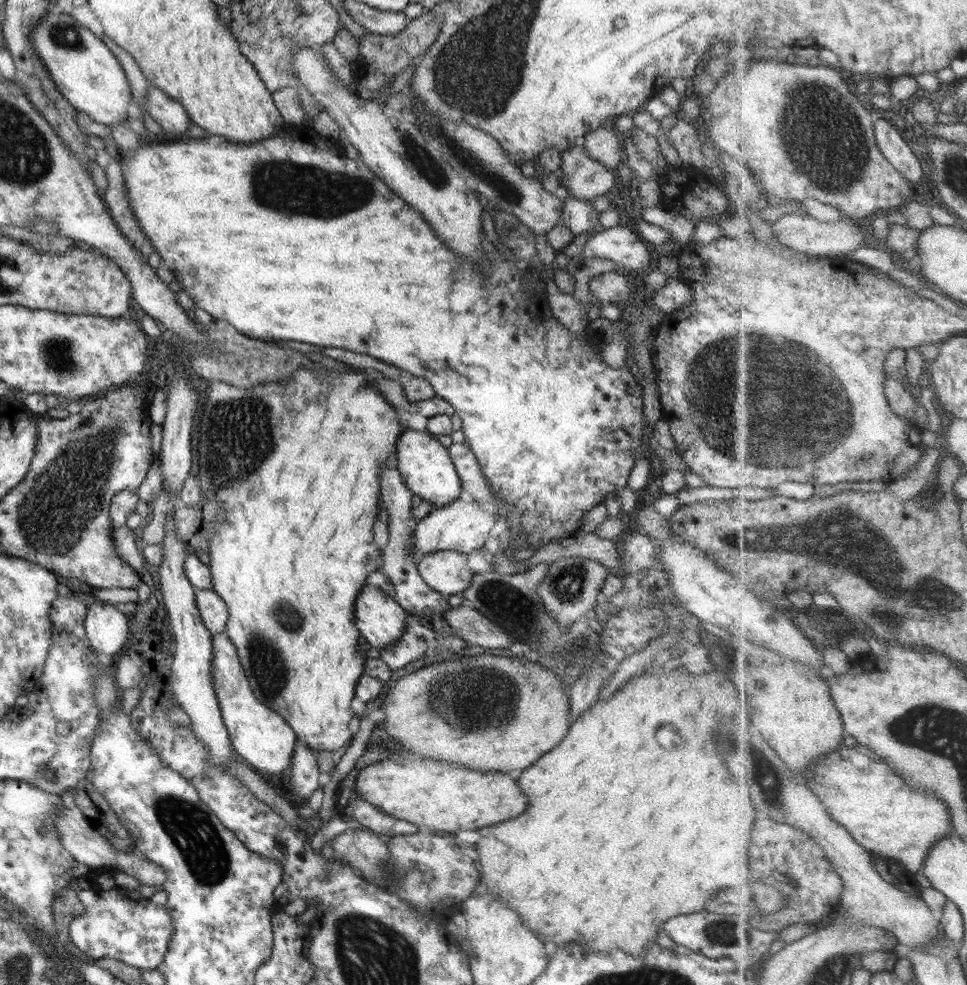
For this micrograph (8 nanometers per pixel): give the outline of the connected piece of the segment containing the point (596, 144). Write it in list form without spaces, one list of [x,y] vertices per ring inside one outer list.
[[[598,127],[598,130],[585,134],[583,146],[586,153],[592,159],[602,163],[606,168],[617,168],[620,160],[624,158],[624,147],[622,147],[622,135],[624,132],[610,128],[606,130]]]

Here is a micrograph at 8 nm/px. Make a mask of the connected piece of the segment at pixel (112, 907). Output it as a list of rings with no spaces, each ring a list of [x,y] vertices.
[[[119,886],[110,890],[97,887],[82,889],[77,895],[84,903],[84,912],[70,922],[68,935],[83,957],[112,957],[134,968],[158,968],[165,958],[170,936],[174,934],[174,919],[165,905],[154,903],[151,898],[144,897],[138,889]]]

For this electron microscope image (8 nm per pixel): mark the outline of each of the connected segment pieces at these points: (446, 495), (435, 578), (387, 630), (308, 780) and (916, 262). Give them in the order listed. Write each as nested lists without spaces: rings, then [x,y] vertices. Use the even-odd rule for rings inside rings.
[[[406,430],[398,437],[395,455],[404,483],[418,498],[432,503],[433,508],[443,507],[459,498],[461,480],[442,439],[426,431]]]
[[[456,551],[428,553],[417,559],[416,568],[430,588],[447,596],[462,594],[474,576],[466,555]]]
[[[364,584],[354,603],[356,626],[369,646],[378,650],[390,647],[406,629],[409,615],[380,587]]]
[[[298,742],[290,766],[292,776],[290,782],[296,794],[302,800],[308,800],[316,790],[320,790],[325,776],[319,771],[316,754],[307,746]]]
[[[894,223],[890,226],[889,237],[886,241],[887,250],[894,254],[899,253],[906,260],[908,268],[918,270],[919,274],[924,269],[924,260],[918,250],[922,232],[923,230],[918,228]]]

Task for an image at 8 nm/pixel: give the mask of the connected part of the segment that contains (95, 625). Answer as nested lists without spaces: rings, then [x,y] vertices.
[[[95,600],[88,605],[84,618],[87,643],[103,657],[113,660],[127,647],[129,620],[114,605]]]

